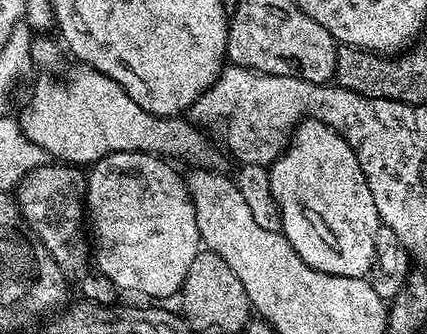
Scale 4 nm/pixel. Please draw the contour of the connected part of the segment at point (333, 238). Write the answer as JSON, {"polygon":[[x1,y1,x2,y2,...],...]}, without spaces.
{"polygon":[[306,119,293,130,293,136,290,137,289,144,268,166,268,171,271,179,271,195,275,197,275,203,281,212,280,232,284,233,285,238,291,243,291,247,299,255,299,259,303,259,303,263,307,263,327,275,365,277,371,266,373,266,373,260,375,259,375,235,383,226,379,219,379,211,375,211,375,199,371,196,371,187,367,187,367,179,363,175,363,167,359,167,357,153,345,142,343,135,339,135,330,125,324,125,321,121]]}

